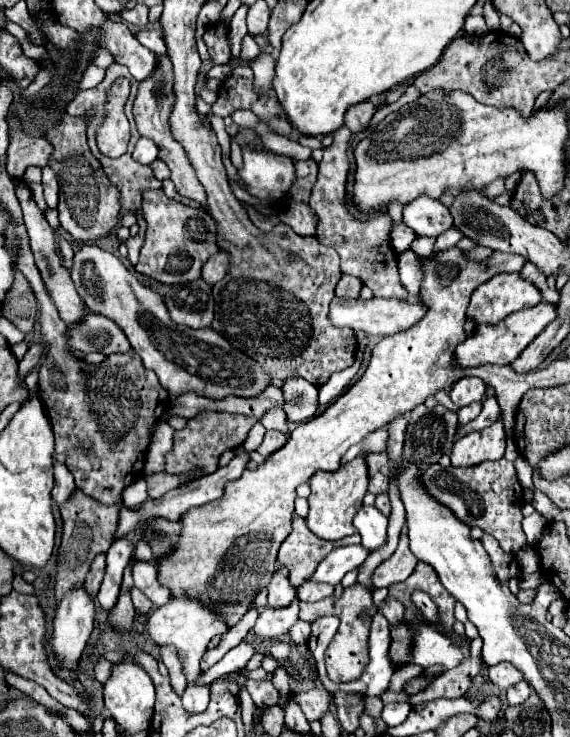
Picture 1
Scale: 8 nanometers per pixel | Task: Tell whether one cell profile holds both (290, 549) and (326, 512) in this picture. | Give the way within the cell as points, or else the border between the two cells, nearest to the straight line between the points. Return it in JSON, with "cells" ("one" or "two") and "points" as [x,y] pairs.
{"cells":"two","points":[[306,518],[309,530],[311,530],[313,534],[316,534],[319,538],[322,538],[323,540],[338,541],[343,539],[344,537],[357,533]]}

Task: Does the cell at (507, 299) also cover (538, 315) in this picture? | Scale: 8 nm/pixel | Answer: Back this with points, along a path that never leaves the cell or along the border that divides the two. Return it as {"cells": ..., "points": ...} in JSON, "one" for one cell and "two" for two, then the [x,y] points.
{"cells":"two","points":[[476,325],[496,326],[496,323],[502,322],[507,316],[519,312],[519,310],[537,306],[542,301]]}

